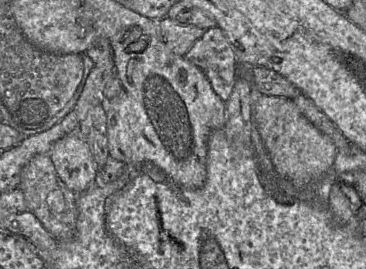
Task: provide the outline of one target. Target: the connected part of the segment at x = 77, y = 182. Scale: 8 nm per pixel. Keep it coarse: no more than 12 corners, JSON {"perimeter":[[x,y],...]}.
{"perimeter":[[79,132],[57,140],[50,157],[76,194],[95,184],[98,167]]}

